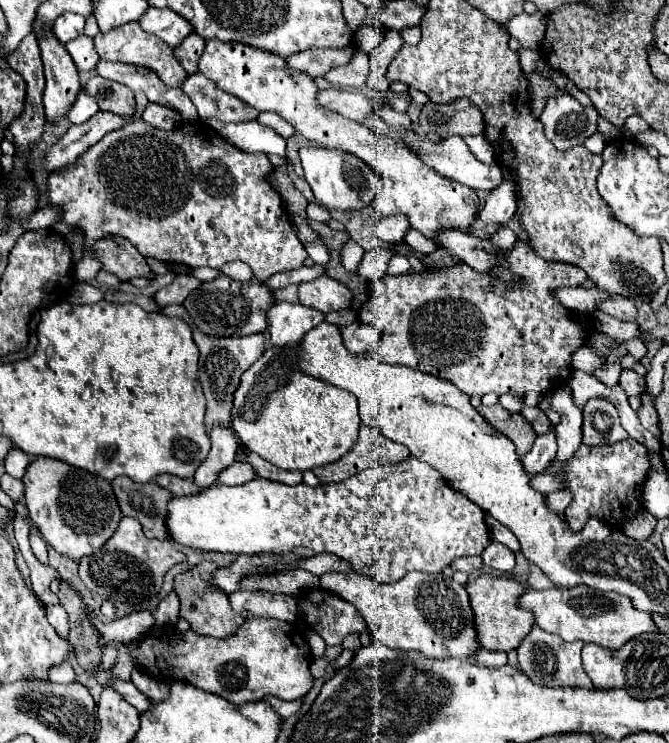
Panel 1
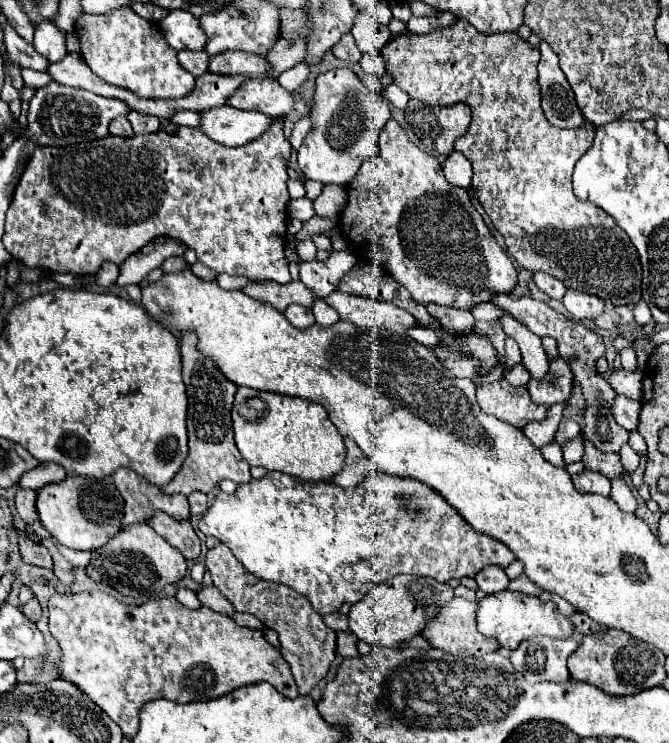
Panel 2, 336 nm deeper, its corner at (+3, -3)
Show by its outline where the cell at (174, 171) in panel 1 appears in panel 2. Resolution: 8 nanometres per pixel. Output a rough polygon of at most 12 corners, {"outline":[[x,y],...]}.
{"outline":[[284,116],[40,146],[6,212],[26,266],[96,274],[158,236],[290,282]]}

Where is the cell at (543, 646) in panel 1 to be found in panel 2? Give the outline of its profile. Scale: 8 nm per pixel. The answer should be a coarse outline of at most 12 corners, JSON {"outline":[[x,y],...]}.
{"outline":[[580,636],[528,638],[510,662],[528,682],[570,680]]}

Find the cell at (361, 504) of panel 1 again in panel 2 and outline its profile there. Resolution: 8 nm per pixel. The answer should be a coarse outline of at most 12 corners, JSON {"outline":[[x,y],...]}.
{"outline":[[268,472],[198,530],[320,616],[516,560],[424,482]]}

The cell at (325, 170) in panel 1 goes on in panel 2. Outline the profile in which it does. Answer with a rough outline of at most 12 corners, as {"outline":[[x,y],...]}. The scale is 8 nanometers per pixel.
{"outline":[[350,68],[316,78],[298,168],[346,186],[378,154],[382,94]]}

